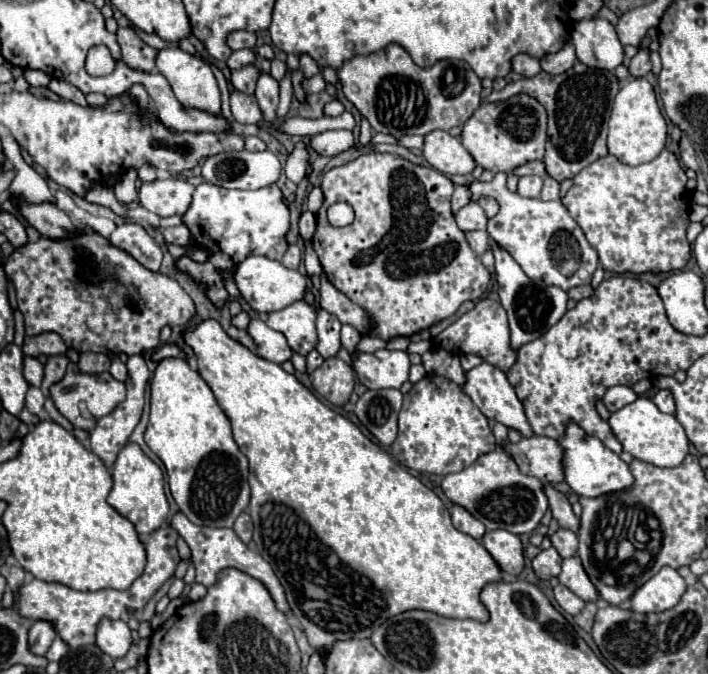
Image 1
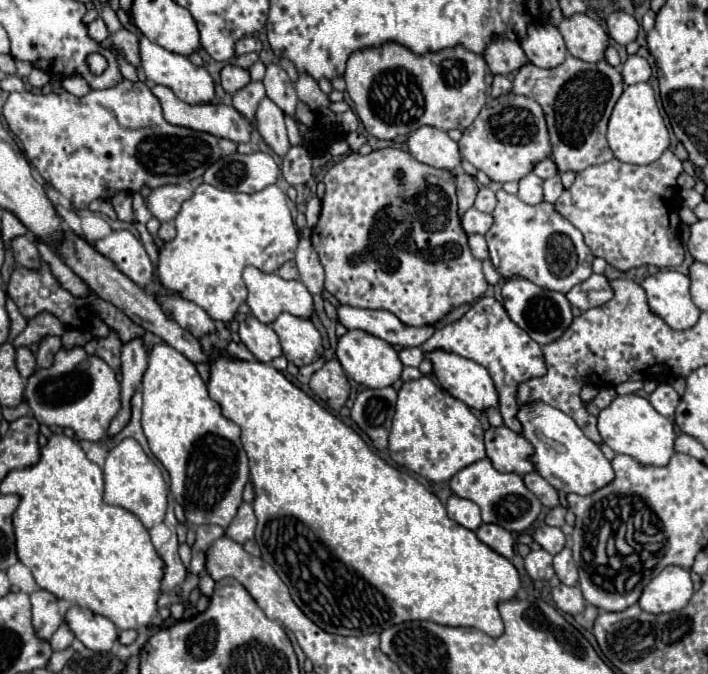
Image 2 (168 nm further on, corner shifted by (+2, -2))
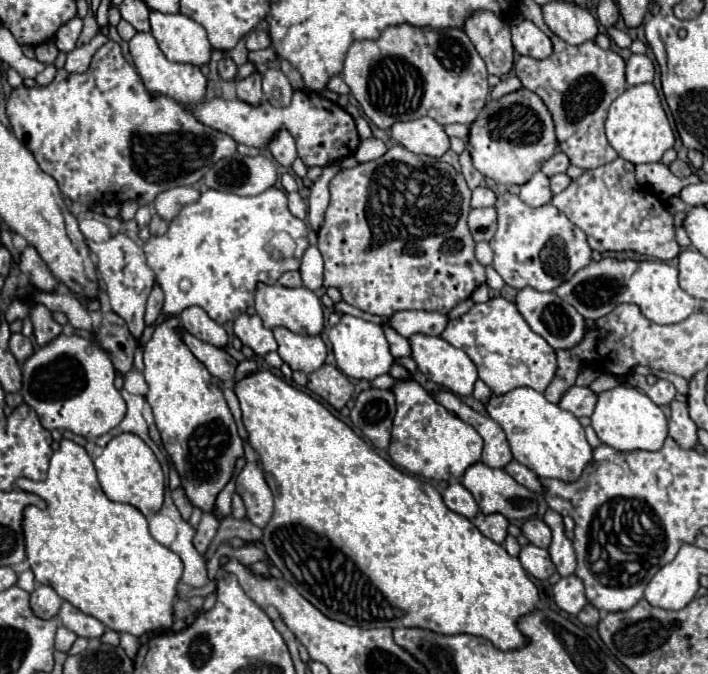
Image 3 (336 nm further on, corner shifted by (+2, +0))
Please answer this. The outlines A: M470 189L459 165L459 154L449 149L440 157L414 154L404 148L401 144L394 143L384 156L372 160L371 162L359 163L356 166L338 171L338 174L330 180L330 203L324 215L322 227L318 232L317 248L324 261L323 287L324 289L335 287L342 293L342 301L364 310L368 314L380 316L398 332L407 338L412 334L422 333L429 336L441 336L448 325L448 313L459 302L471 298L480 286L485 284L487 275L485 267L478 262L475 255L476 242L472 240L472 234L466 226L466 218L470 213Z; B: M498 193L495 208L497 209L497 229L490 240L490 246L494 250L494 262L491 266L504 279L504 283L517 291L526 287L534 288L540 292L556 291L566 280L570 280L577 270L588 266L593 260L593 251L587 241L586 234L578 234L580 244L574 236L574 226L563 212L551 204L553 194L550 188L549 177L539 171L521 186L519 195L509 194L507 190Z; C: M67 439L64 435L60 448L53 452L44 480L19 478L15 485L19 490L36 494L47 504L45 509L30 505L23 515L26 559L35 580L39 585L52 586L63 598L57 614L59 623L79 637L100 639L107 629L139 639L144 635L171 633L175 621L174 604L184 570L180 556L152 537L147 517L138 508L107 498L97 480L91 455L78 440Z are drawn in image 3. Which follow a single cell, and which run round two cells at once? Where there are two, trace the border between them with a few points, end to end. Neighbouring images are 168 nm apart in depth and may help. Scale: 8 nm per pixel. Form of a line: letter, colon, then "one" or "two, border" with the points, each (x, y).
A: two, border (446, 315), (435, 310), (411, 309), (395, 311), (386, 320)
B: two, border (519, 195), (526, 204), (532, 207), (550, 203)
C: two, border (63, 601), (67, 600), (77, 609), (93, 615), (107, 628)

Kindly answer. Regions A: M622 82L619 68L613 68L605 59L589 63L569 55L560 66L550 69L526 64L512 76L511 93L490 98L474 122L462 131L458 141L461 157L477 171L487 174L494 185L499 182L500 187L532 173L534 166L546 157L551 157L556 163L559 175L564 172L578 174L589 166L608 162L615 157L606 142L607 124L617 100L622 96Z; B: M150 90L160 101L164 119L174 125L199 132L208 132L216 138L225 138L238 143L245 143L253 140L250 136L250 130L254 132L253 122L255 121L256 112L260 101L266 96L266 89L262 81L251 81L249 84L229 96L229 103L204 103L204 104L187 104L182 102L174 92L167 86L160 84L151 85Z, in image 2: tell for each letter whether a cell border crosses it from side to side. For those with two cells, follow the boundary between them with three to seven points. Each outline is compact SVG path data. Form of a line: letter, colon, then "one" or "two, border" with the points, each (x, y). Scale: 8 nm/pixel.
A: two, border (511, 93), (527, 95), (541, 107), (551, 147), (551, 156)
B: two, border (228, 103), (240, 112), (252, 122)

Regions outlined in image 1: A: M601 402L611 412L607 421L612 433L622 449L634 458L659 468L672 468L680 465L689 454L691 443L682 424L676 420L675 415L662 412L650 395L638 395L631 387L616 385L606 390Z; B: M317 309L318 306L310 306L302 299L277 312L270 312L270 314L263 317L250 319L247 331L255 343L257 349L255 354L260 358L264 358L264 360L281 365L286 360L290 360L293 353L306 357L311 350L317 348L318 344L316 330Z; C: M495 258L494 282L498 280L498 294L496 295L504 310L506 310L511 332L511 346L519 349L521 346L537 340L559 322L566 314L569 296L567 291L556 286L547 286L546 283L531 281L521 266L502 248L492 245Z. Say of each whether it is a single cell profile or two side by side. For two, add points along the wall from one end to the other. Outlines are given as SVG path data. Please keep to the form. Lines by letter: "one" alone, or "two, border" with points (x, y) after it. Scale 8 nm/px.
A: two, border (638, 397), (624, 405), (611, 412)
B: two, border (263, 316), (265, 323), (269, 327), (276, 329), (284, 336), (292, 353)
C: one

